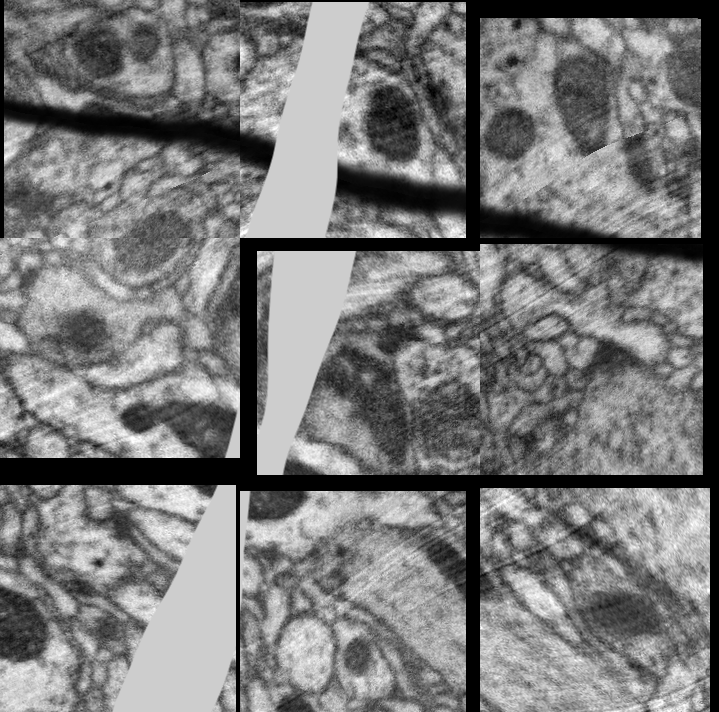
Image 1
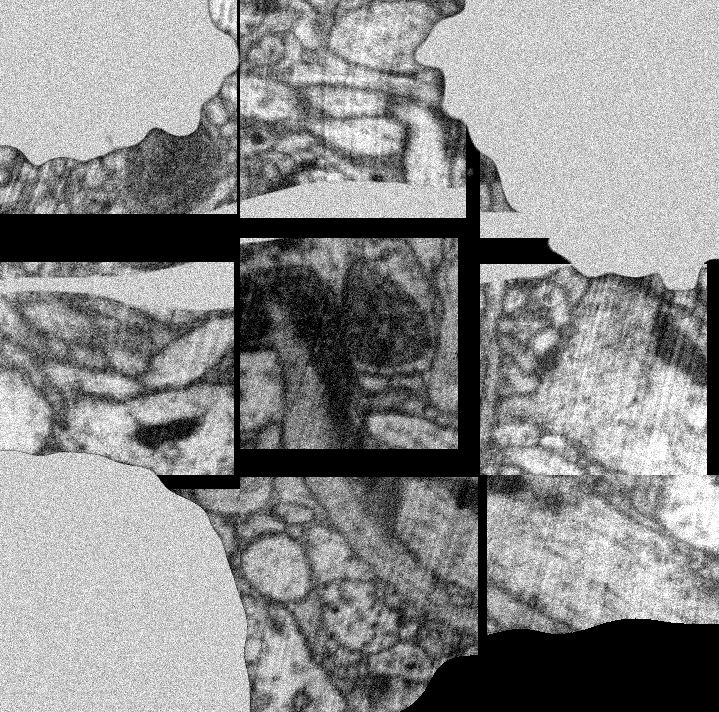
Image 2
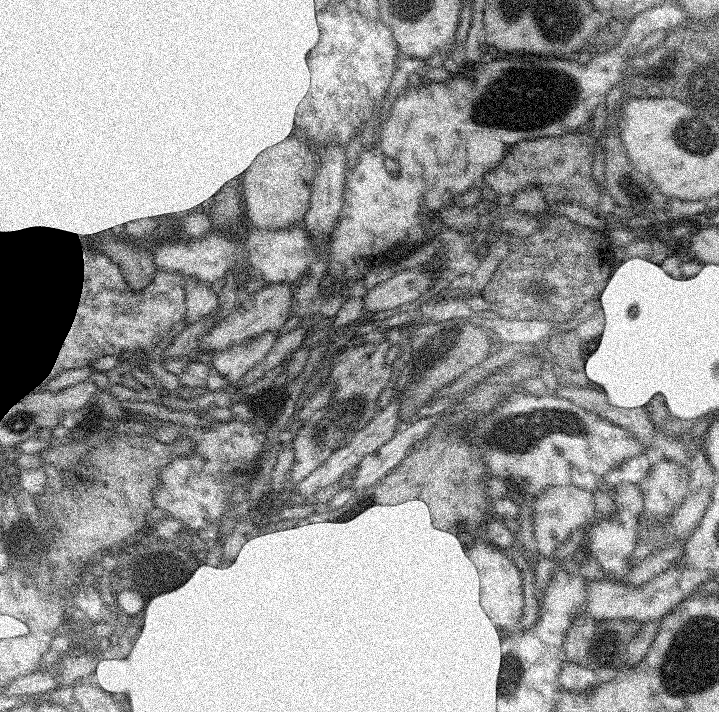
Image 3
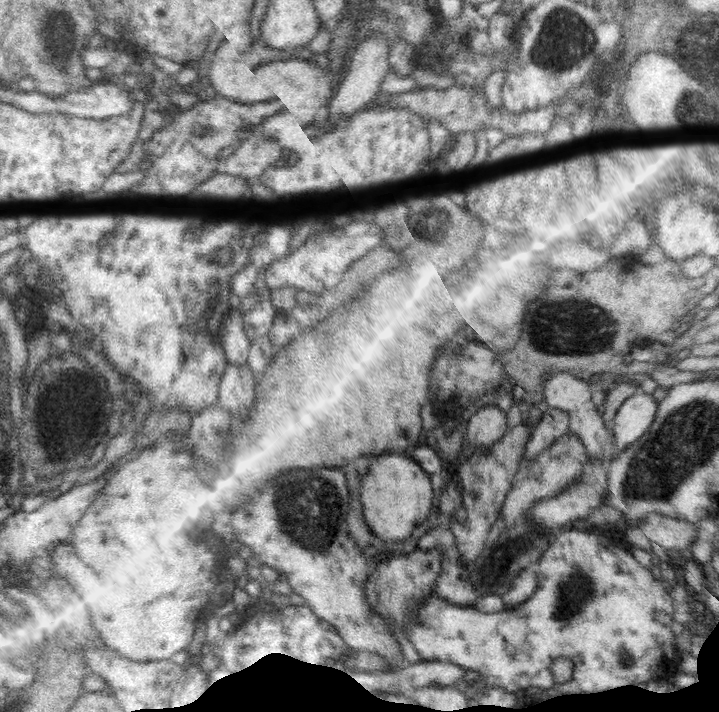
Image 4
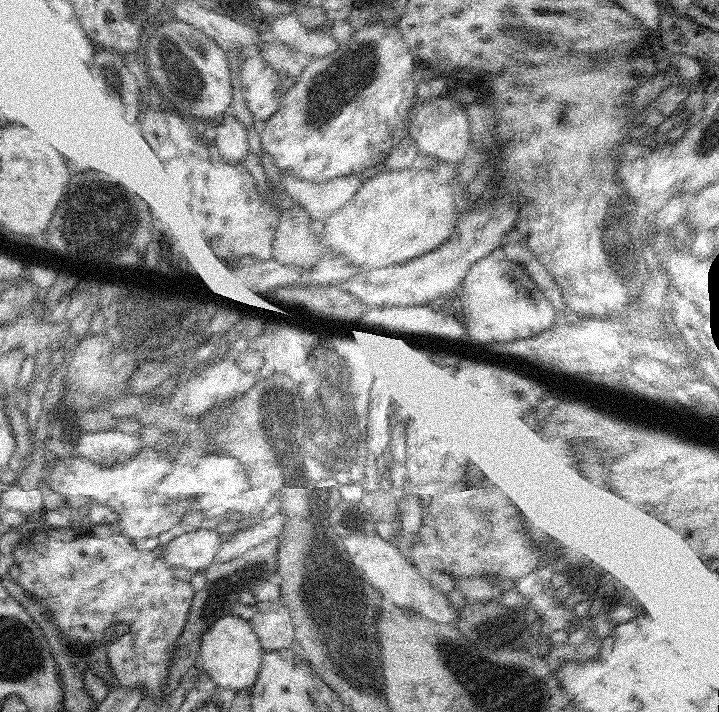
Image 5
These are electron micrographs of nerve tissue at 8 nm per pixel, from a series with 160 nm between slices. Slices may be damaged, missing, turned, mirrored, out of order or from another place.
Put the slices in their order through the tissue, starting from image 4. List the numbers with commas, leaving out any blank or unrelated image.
4, 3, 1, 2, 5

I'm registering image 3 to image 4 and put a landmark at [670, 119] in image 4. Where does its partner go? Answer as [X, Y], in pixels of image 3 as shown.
[665, 150]

